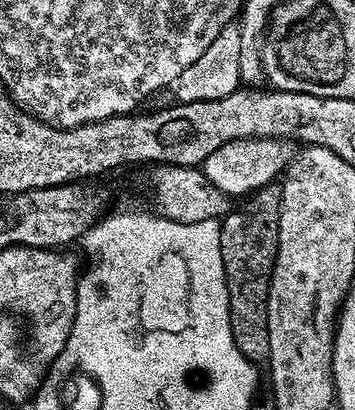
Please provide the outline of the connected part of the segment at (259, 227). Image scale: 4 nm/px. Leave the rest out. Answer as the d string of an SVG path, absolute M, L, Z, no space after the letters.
M272 184L256 190L234 207L221 222L221 256L229 288L229 312L237 348L256 364L266 363L269 356L269 328L267 327L267 297L271 283L271 269L279 243L279 205L282 185Z

